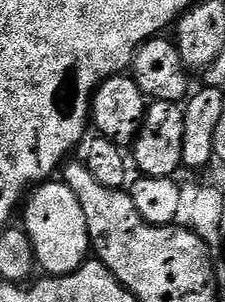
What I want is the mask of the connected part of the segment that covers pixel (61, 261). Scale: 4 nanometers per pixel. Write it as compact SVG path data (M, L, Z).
M43 182L27 195L20 212L21 227L32 242L37 267L47 276L67 276L91 255L88 221L76 194L61 182Z

